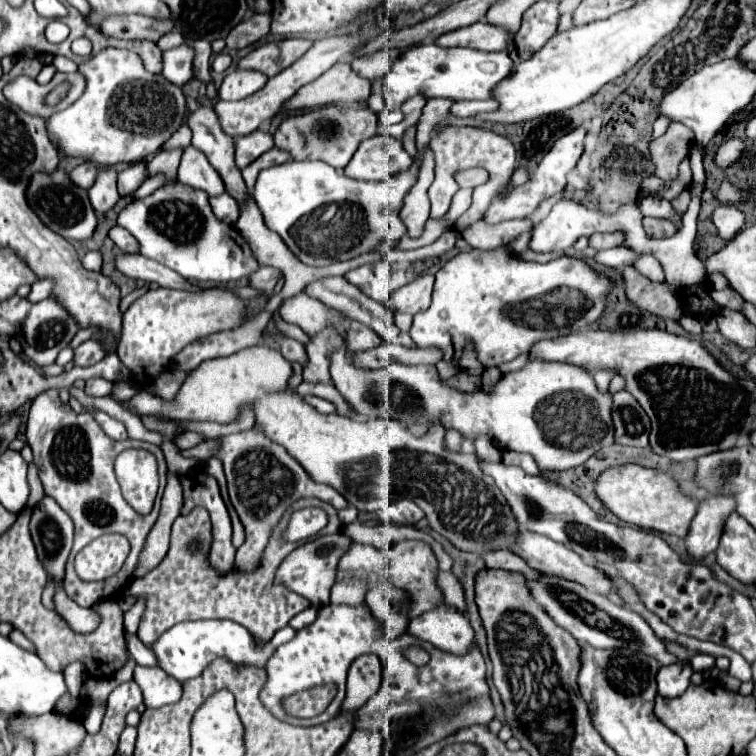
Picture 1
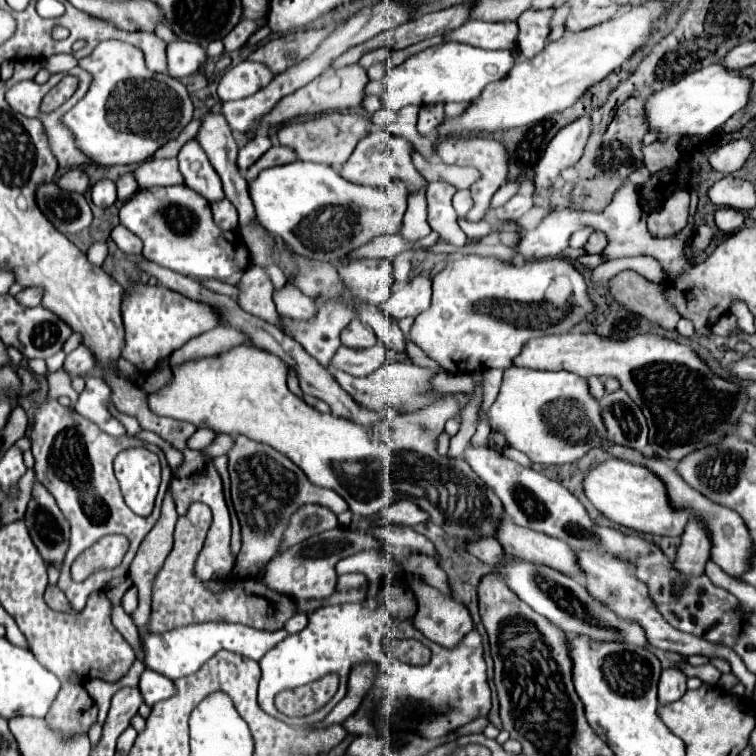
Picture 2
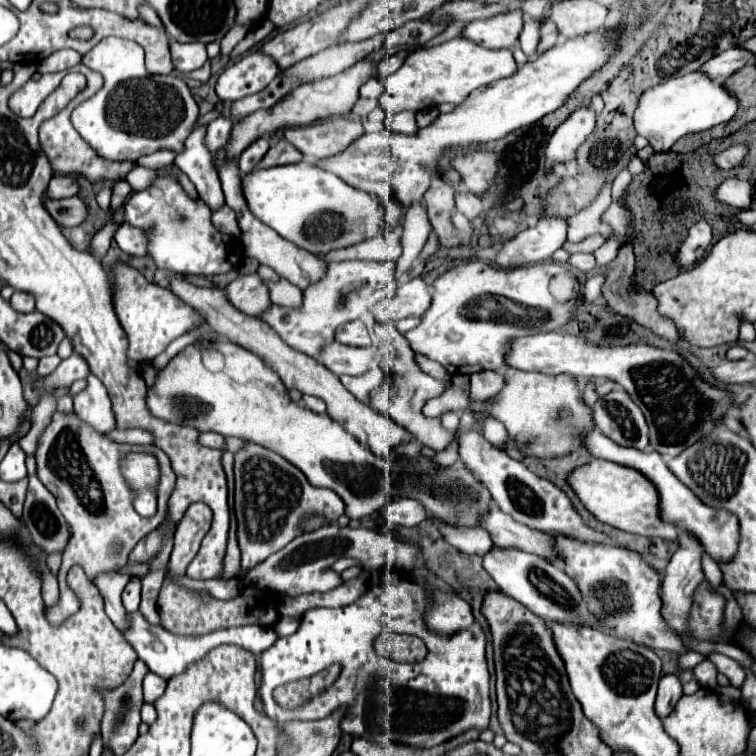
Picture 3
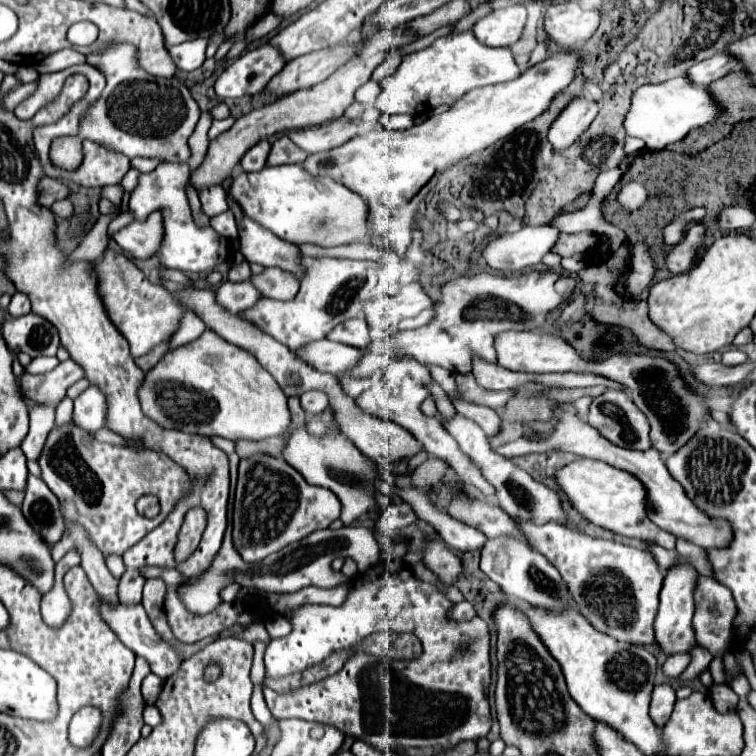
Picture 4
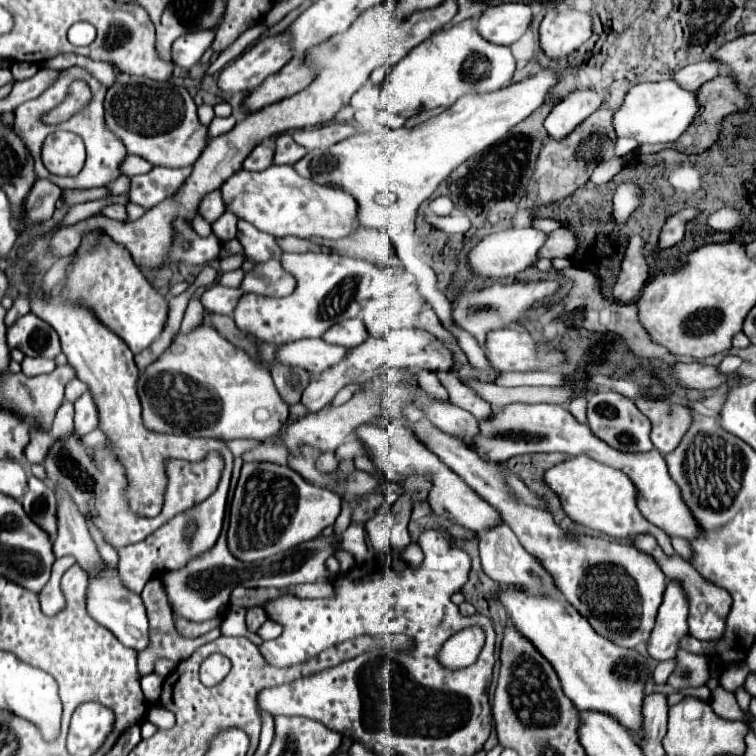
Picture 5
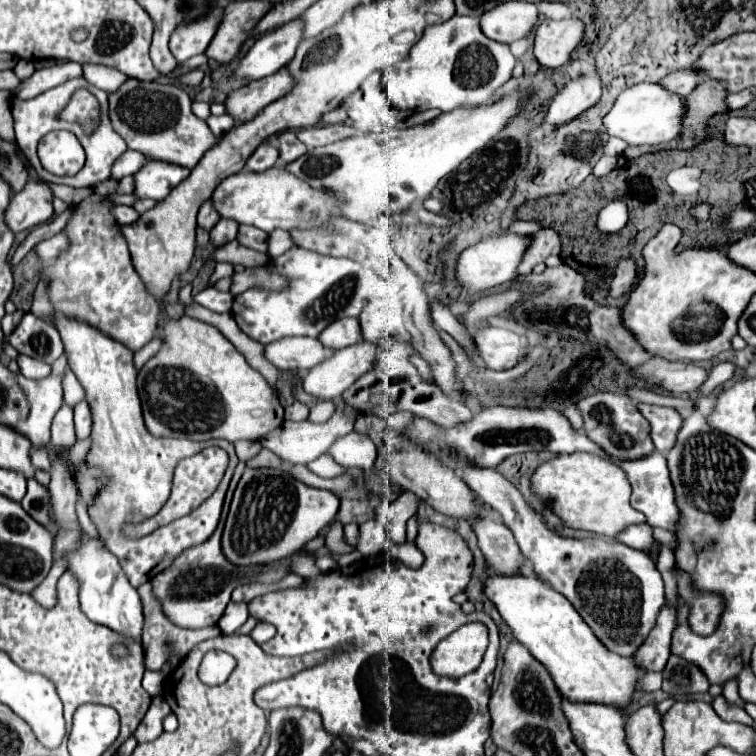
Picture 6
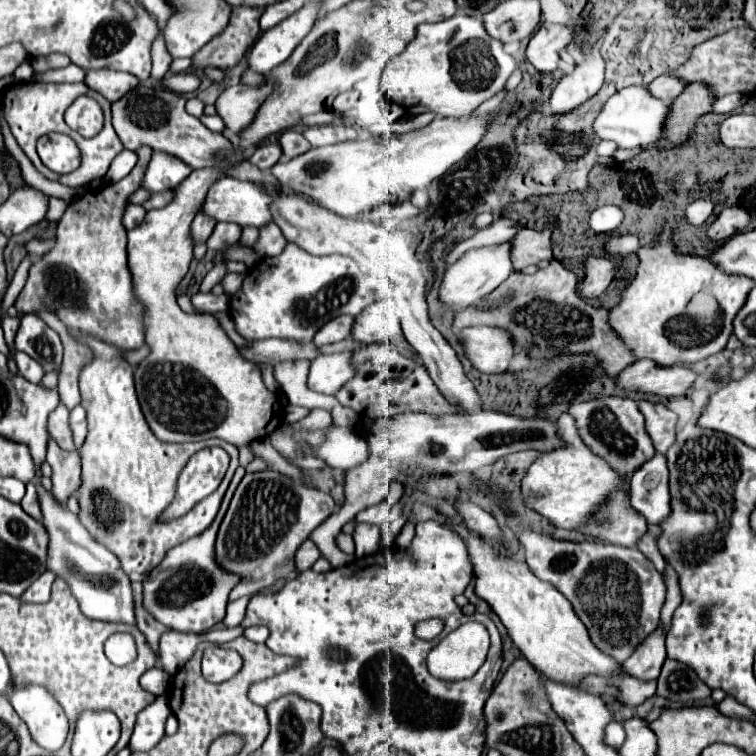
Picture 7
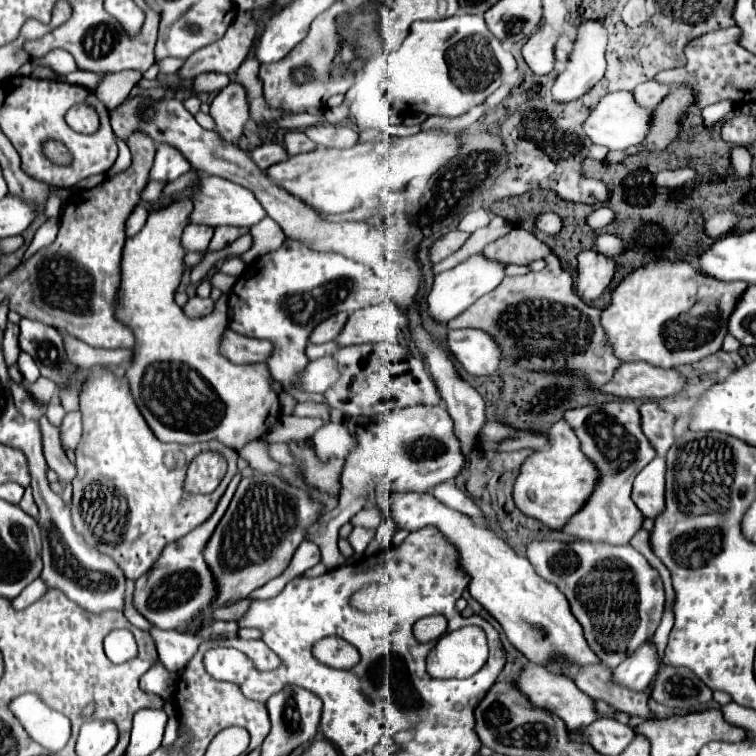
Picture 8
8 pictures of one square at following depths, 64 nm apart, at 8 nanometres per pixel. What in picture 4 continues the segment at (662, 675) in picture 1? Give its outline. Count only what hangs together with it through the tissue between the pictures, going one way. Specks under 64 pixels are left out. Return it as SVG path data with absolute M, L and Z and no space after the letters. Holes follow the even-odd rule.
M660 684L652 690L652 702L650 702L650 714L652 714L652 722L656 722L656 726L660 726L660 732L664 728L664 724L668 722L672 708L674 708L676 696L674 690L668 684Z

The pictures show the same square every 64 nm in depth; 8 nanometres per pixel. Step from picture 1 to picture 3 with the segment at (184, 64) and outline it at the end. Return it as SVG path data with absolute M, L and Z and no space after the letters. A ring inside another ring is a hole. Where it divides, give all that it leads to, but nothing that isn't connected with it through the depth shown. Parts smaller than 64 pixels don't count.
M170 42L170 54L172 54L172 62L174 62L176 72L198 70L208 60L206 46L202 42L190 42L190 44Z

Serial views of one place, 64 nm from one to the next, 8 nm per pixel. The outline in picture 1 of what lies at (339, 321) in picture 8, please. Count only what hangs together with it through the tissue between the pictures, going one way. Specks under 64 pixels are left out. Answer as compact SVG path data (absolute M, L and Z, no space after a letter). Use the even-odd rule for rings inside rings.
M352 320L348 324L348 348L352 352L364 352L364 350L370 350L370 348L376 348L380 346L382 338L368 326Z

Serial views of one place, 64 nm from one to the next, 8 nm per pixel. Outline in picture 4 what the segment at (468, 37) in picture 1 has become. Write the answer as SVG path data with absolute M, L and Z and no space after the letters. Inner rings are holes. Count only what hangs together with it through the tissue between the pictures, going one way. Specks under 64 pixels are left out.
M520 4L492 10L476 22L474 34L488 46L512 46L522 36L526 16L526 8Z

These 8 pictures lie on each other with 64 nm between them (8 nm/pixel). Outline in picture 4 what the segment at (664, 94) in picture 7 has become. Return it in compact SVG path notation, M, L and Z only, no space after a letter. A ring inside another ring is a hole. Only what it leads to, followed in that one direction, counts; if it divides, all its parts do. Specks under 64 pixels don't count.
M720 52L720 54L712 56L700 64L694 64L686 72L686 78L696 86L708 86L716 78L722 78L722 76L726 76L726 72L732 72L738 68L740 68L740 64L734 58L730 58L730 54Z

